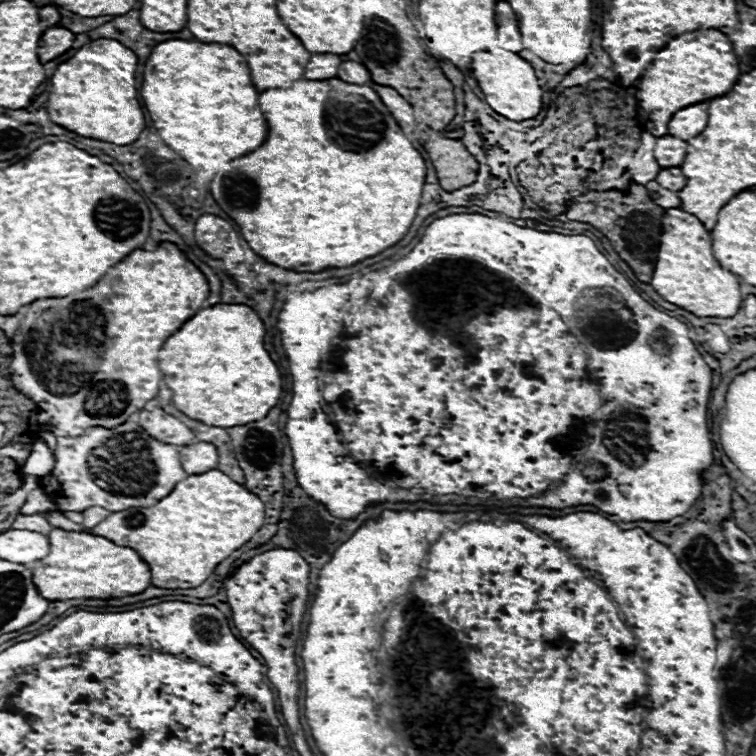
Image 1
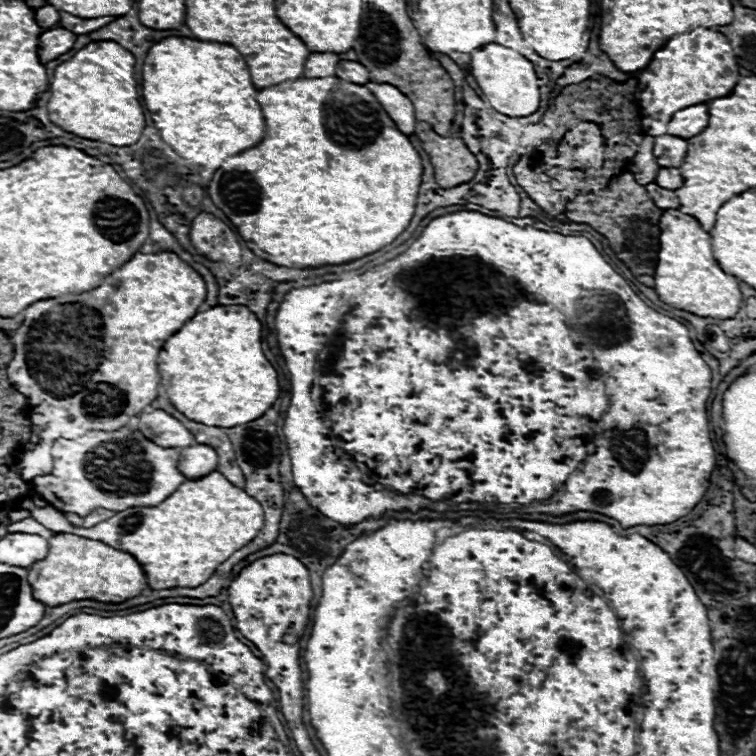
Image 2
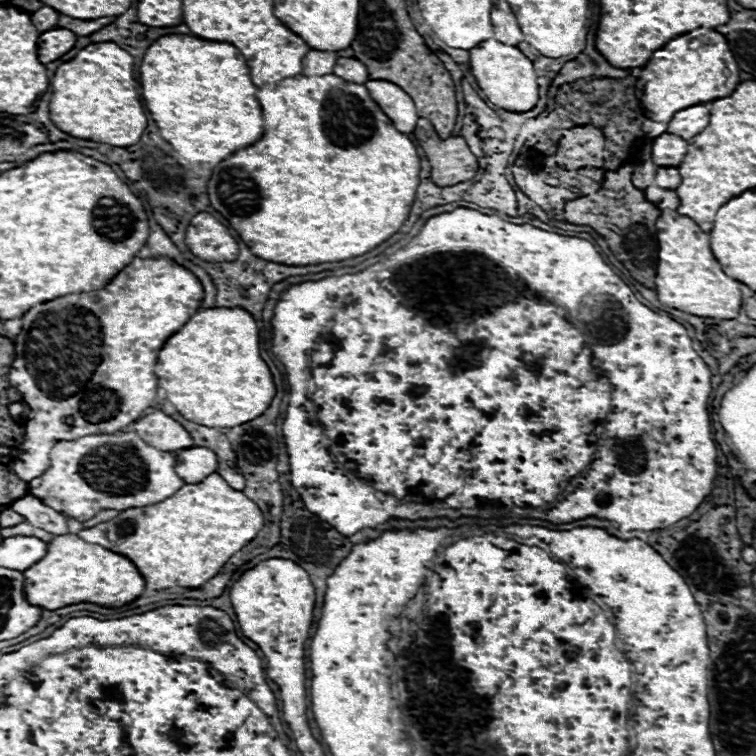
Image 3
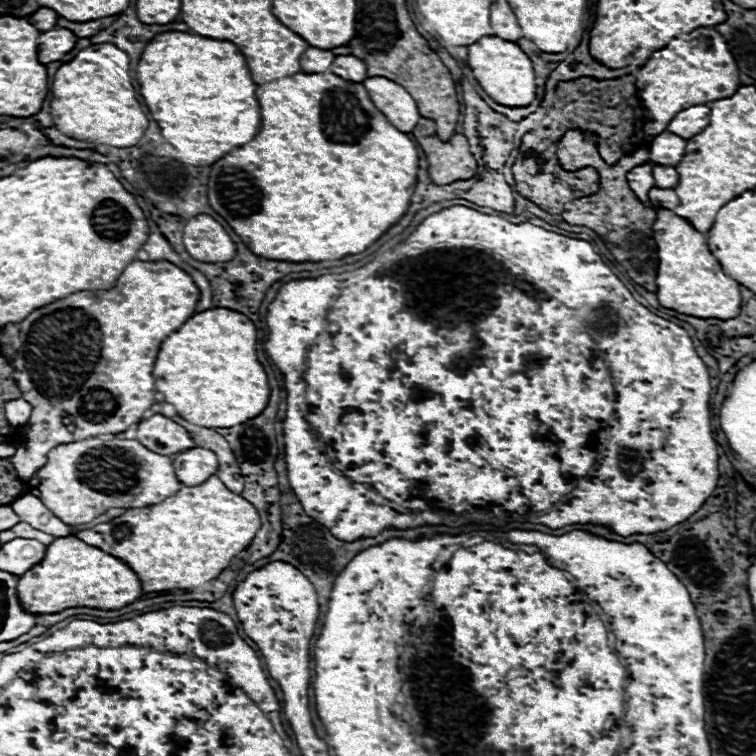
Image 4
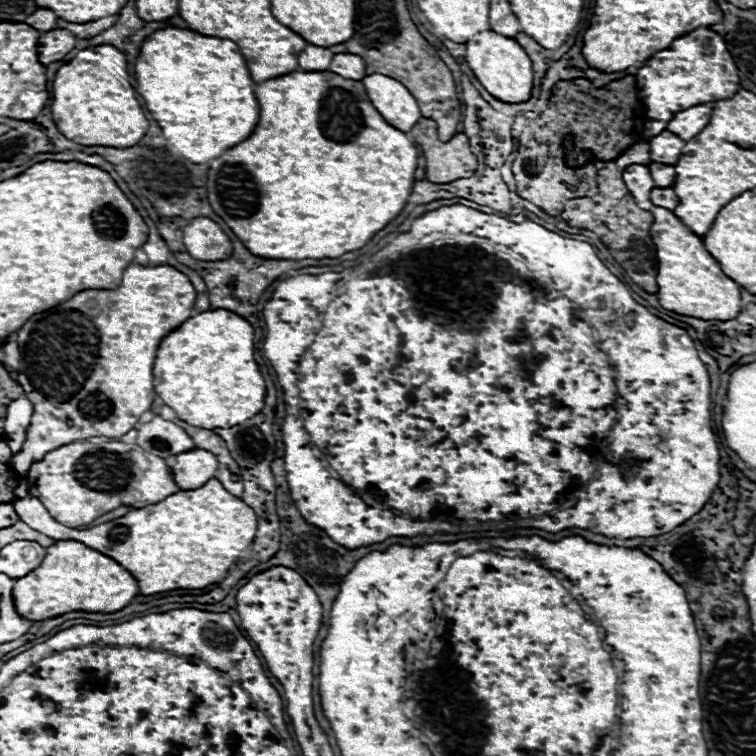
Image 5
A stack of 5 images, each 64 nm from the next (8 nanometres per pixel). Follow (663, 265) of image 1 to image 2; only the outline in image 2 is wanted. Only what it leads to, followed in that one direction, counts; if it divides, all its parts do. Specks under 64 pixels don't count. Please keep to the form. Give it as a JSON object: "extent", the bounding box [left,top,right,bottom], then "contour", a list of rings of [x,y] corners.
{"extent":[654,210,742,318],"contour":[[[664,210],[660,230],[658,264],[654,272],[654,290],[660,300],[702,318],[734,318],[742,306],[742,294],[738,288],[740,280],[718,266],[712,254],[710,234],[700,228],[696,218],[688,218],[688,214],[682,214],[680,210]]]}

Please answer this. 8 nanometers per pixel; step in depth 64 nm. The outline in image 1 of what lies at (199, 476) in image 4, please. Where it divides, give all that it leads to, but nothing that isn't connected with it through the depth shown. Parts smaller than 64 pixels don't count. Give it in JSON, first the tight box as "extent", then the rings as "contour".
{"extent":[180,440,218,474],"contour":[[[194,440],[180,450],[180,464],[188,474],[202,474],[218,464],[218,450],[210,442]]]}

